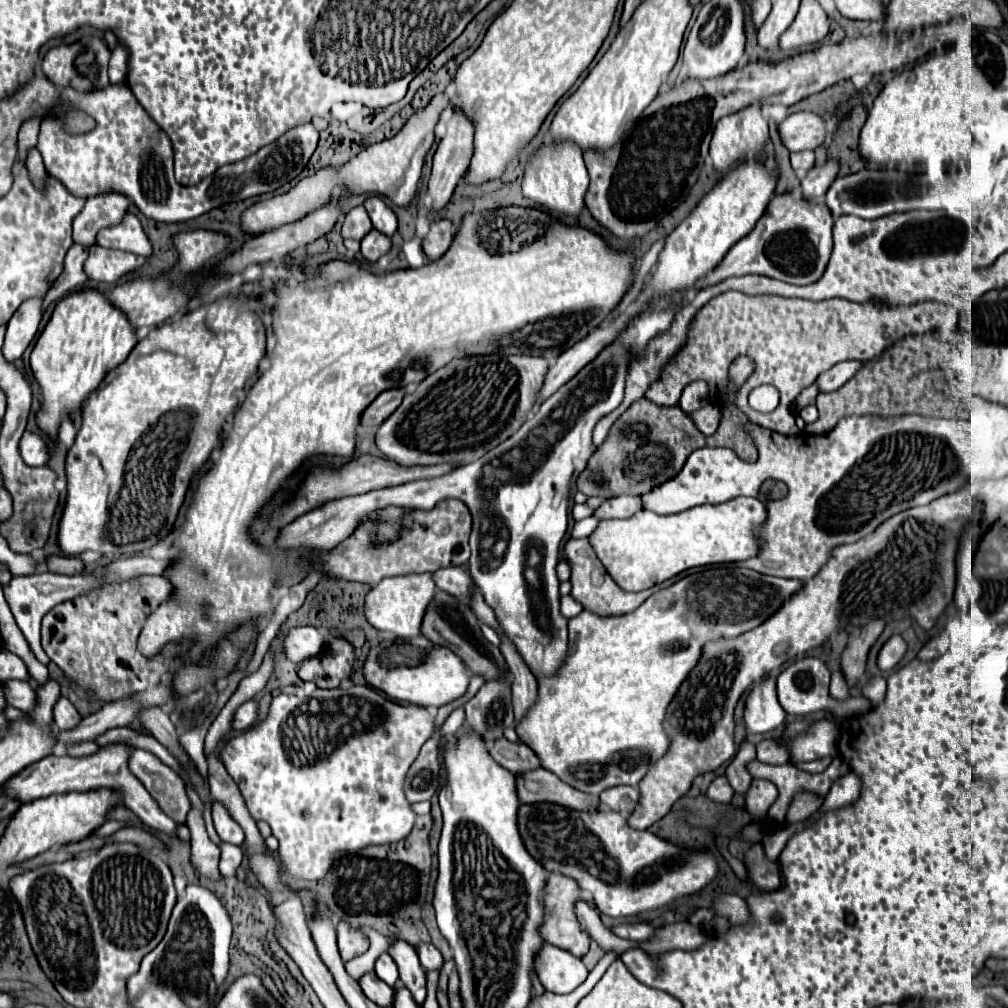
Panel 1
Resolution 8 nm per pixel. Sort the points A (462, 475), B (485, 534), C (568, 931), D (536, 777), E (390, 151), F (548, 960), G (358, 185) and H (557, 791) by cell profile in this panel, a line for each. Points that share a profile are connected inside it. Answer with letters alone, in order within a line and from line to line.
A B
C
D H
E G
F

